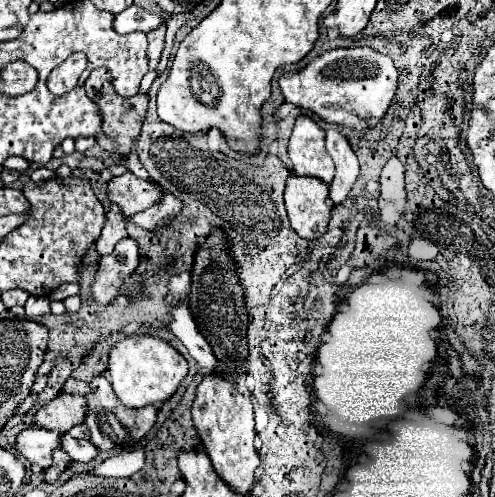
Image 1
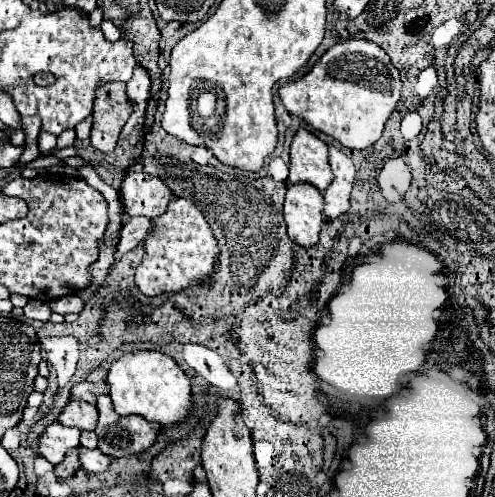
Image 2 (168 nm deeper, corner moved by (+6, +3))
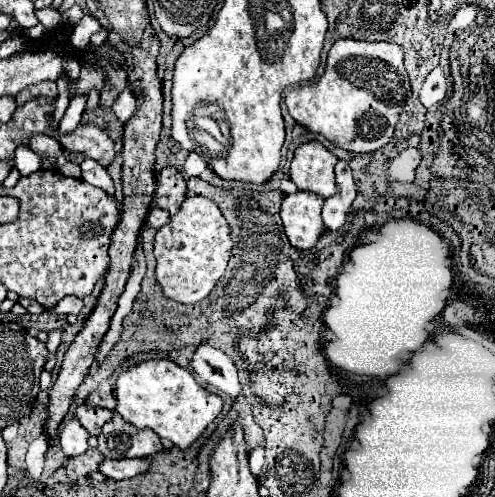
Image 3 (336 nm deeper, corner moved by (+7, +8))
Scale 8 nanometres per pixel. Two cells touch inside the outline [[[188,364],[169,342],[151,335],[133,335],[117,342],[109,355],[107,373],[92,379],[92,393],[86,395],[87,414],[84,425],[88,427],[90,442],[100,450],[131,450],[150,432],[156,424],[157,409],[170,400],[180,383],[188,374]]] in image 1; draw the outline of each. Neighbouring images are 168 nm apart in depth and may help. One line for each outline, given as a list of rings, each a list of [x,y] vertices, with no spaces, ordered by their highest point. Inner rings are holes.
[[[147,334],[133,335],[112,347],[106,375],[125,408],[138,409],[151,405],[159,409],[174,396],[180,383],[186,378],[188,368],[185,358],[169,342]]]
[[[106,374],[98,375],[90,383],[92,393],[86,395],[87,414],[84,425],[88,427],[90,442],[100,450],[131,450],[150,432],[156,424],[157,408],[143,406],[143,408],[125,408],[116,396],[112,383]]]

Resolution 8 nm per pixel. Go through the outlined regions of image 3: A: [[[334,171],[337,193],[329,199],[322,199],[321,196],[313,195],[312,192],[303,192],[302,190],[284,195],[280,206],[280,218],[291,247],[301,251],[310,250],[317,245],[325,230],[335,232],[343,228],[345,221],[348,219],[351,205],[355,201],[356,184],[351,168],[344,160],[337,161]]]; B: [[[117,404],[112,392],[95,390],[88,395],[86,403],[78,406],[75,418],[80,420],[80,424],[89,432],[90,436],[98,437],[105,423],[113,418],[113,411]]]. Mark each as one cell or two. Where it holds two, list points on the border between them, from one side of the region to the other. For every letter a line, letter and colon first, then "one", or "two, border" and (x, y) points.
A: two, border (324, 199), (321, 218), (326, 229)
B: two, border (85, 403), (104, 407), (112, 411)

